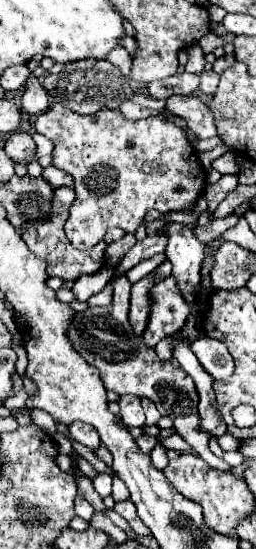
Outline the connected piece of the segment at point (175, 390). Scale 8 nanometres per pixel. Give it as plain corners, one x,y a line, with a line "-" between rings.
117,277
115,279
115,295
113,295
113,303
109,307
91,307
83,313
77,313
77,319
71,323
69,329
69,339
73,341
73,347
79,355
85,357
85,361
89,361
91,365
95,365
101,373
101,379
105,383
105,387
109,391
115,391
119,395
137,395
137,397
147,397
155,403
155,407
161,411
161,415
167,415
173,419
177,433
195,449
195,453
213,469
221,469
221,471
229,471
229,465
217,457
211,455
209,451
209,435
201,433
197,423
199,423
199,413
197,413
197,403
199,403
199,395
195,389
193,379
179,367
179,363
175,359
169,361
161,361
155,351
151,347
147,347
143,343
141,337
137,337
133,333
133,327
129,325
129,279
127,277

